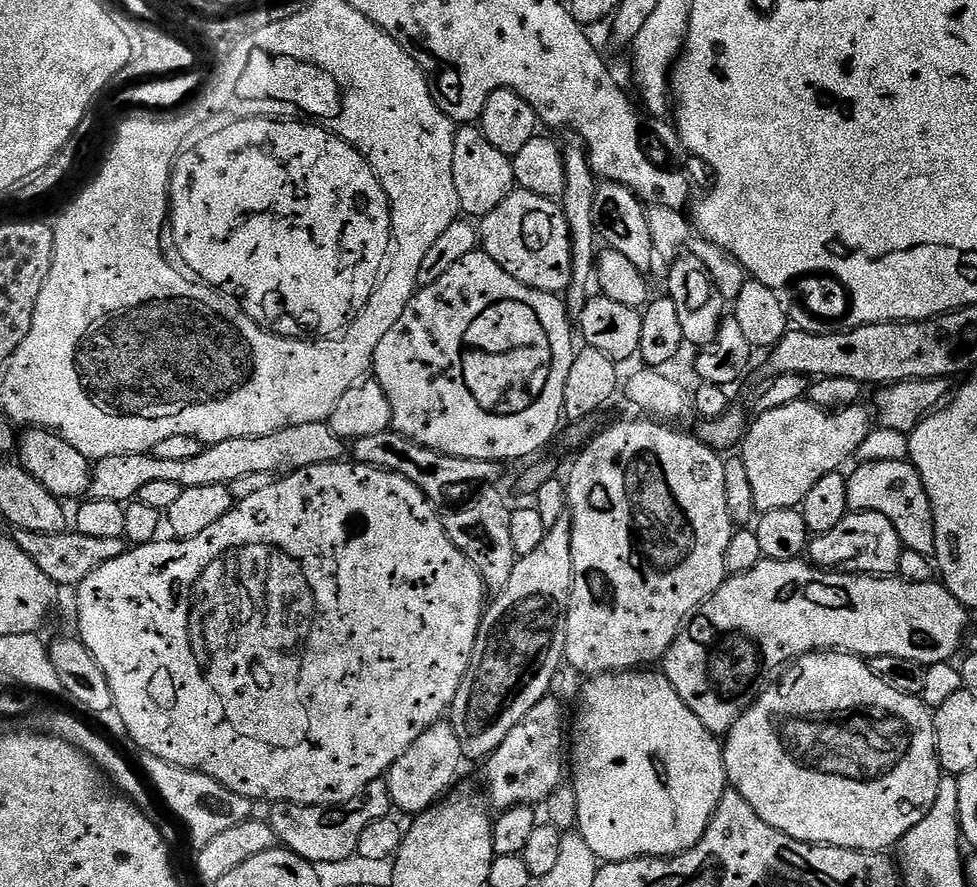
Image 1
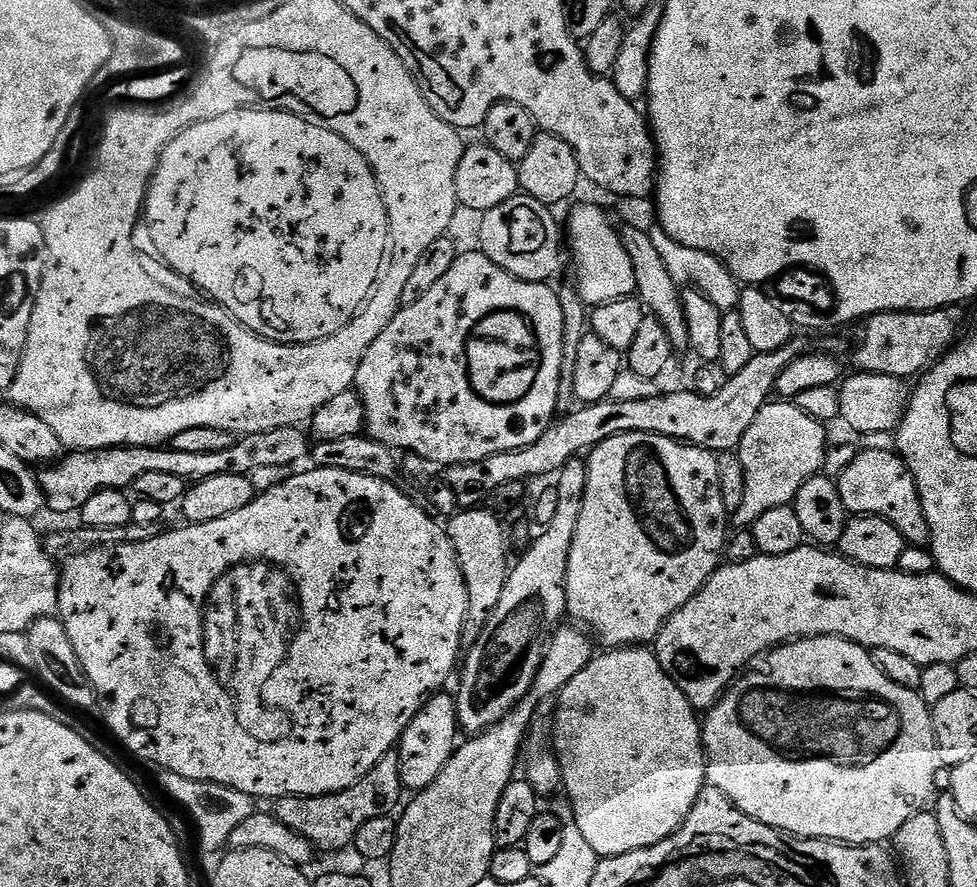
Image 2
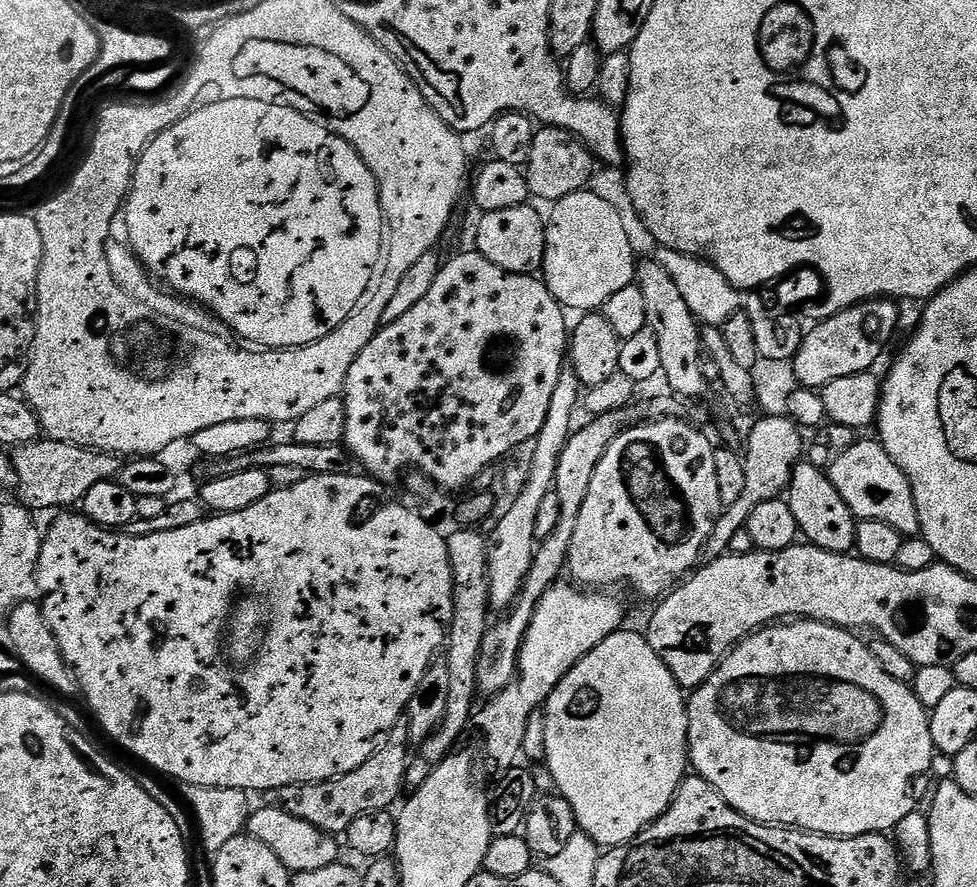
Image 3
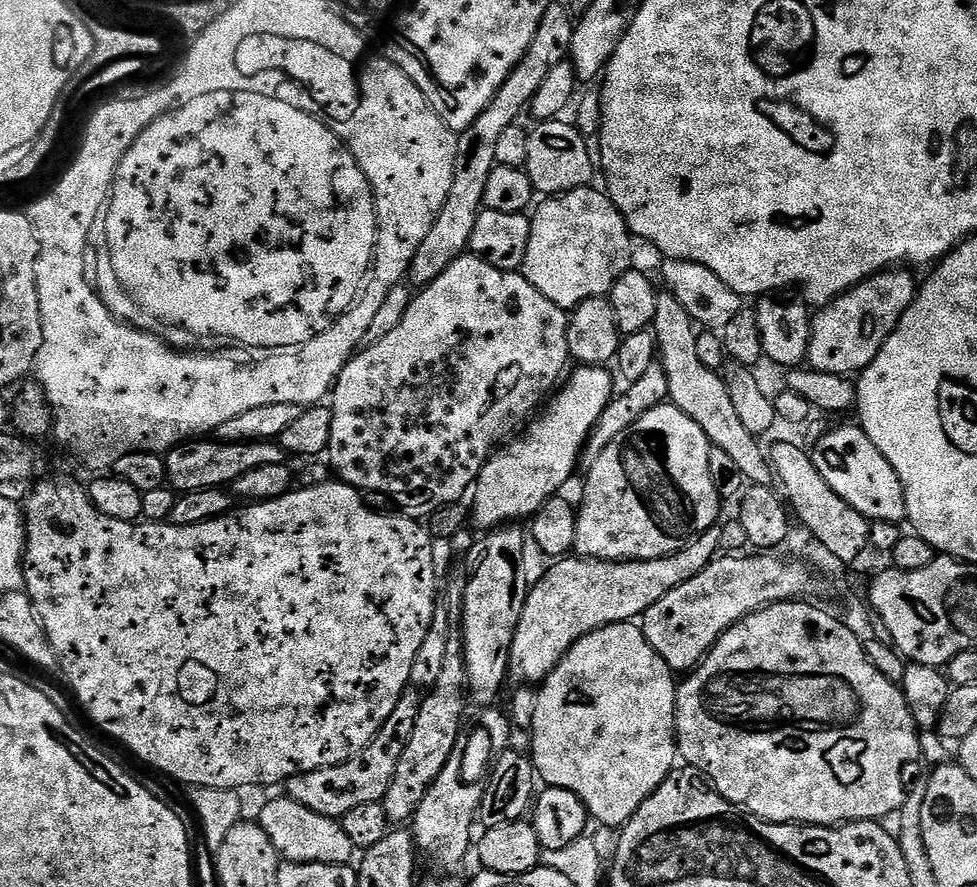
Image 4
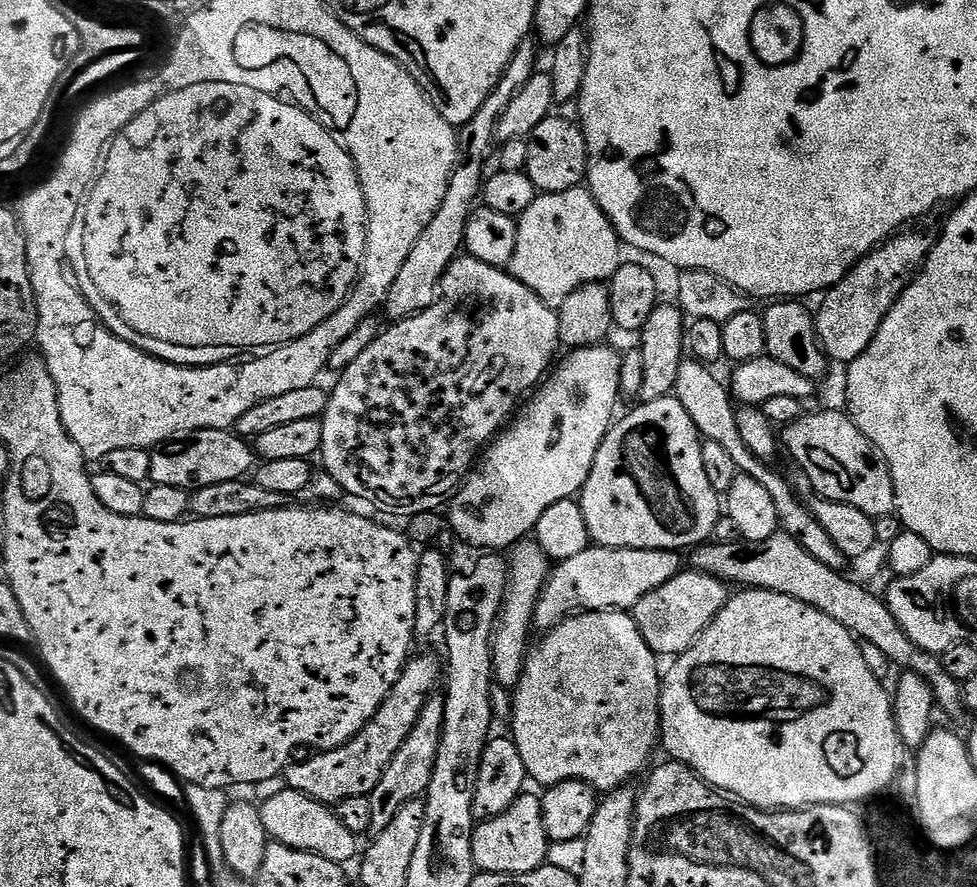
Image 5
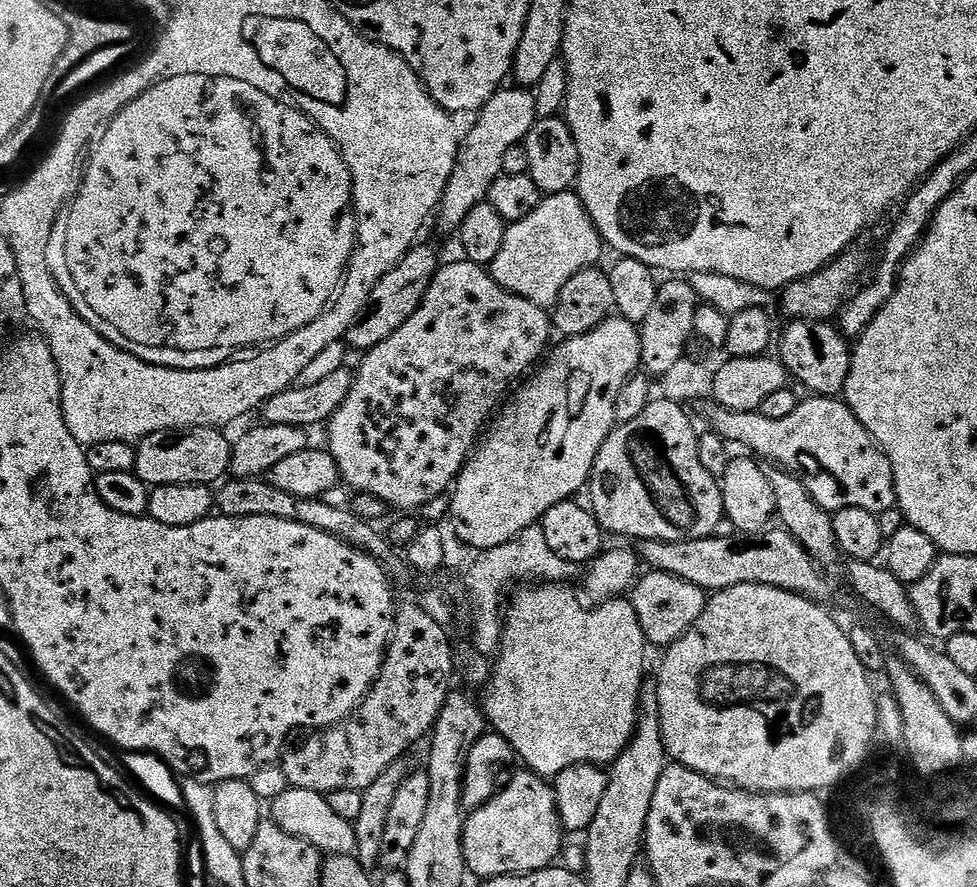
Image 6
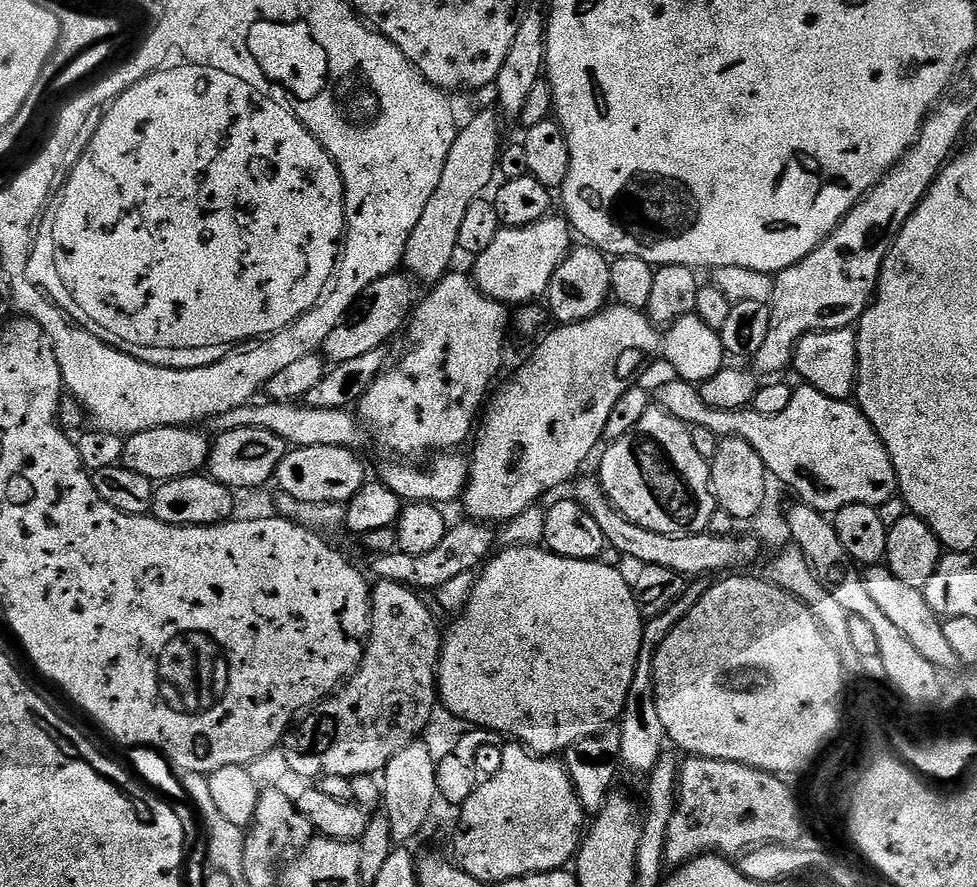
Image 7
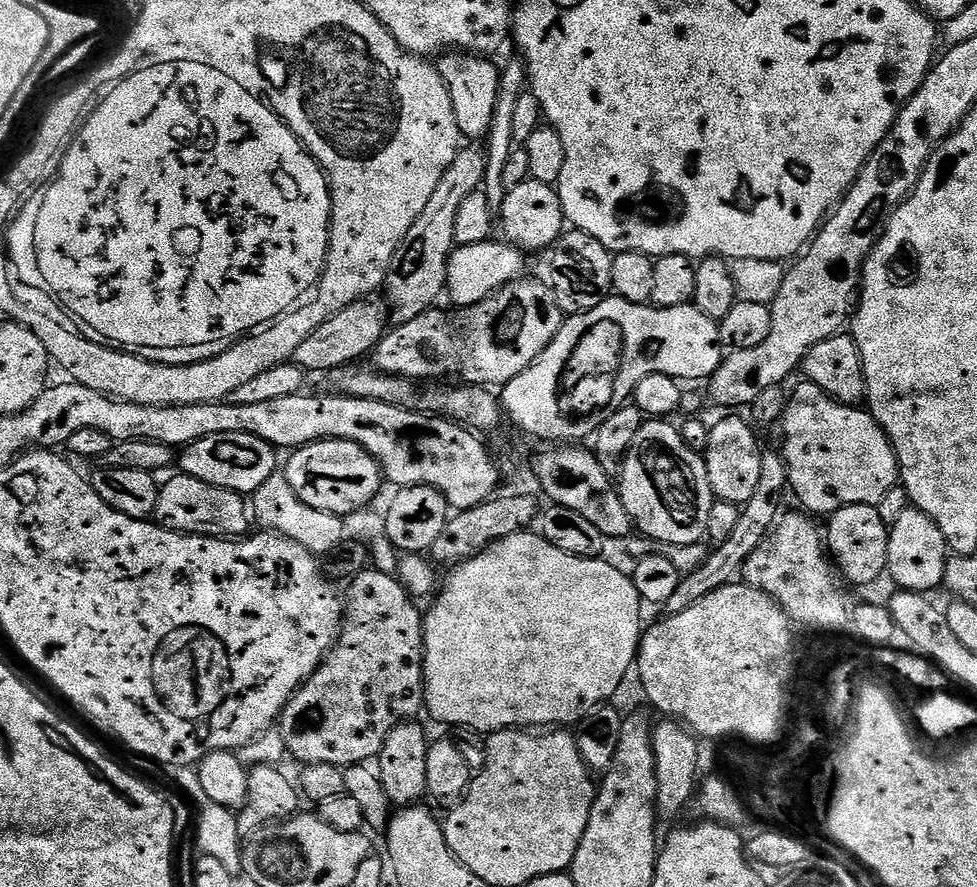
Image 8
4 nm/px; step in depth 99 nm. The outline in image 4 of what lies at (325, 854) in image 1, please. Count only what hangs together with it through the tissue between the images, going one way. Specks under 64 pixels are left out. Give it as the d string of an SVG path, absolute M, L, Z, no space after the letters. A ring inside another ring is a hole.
M419 691L405 692L382 730L378 730L376 737L354 758L338 766L298 774L287 780L287 799L297 800L306 806L306 810L314 810L314 814L322 814L331 820L339 820L341 816L350 814L350 810L366 806L366 802L381 803L386 790L390 790L390 782L394 782L394 770L398 770L398 762L406 750L406 744L410 742L410 734L414 734L421 699Z

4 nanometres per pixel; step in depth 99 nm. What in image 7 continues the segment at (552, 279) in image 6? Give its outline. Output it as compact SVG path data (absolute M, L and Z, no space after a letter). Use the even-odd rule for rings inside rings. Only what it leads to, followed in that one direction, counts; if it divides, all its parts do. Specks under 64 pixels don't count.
M549 214L543 220L534 222L525 228L501 227L498 238L494 238L493 244L482 250L482 254L475 257L476 272L474 279L476 285L484 291L490 298L494 298L499 304L509 306L528 306L536 299L547 297L548 287L562 262L568 257L568 253L574 247L574 233L563 215Z

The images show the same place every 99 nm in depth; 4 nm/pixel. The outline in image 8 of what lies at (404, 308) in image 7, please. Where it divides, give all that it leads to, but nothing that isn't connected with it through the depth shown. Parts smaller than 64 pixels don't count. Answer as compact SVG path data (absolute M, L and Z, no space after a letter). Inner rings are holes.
M365 298L356 300L350 306L346 306L336 316L331 316L302 346L298 346L294 362L303 368L305 373L321 372L327 374L347 364L363 361L365 357L376 351L380 345L380 339L390 328L390 309L387 299ZM380 299L380 300L376 300ZM365 355L365 356L364 356ZM364 356L364 357L363 357Z

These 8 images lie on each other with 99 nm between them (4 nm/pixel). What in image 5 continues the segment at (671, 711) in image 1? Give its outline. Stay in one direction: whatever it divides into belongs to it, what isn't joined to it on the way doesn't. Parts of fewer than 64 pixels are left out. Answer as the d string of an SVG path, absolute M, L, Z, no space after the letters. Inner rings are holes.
M624 610L610 612L582 612L573 614L567 620L560 621L555 628L547 629L536 649L533 647L527 653L524 669L517 682L512 700L512 732L511 739L516 741L518 754L522 754L522 762L526 766L529 777L533 781L551 786L567 780L584 780L589 786L595 788L597 793L607 794L616 788L625 787L632 779L643 773L649 767L648 759L652 751L660 744L660 686L662 683L662 668L659 668L656 653L650 650L646 638L638 630L636 620Z

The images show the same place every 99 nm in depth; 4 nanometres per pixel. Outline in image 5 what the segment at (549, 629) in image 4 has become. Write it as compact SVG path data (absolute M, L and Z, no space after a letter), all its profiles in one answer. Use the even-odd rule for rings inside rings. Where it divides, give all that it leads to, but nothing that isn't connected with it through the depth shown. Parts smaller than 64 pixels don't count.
M590 546L574 558L559 561L551 569L537 600L535 627L555 628L562 620L582 612L630 610L650 590L666 586L670 578L682 571L679 551L638 550L637 548L602 548Z

